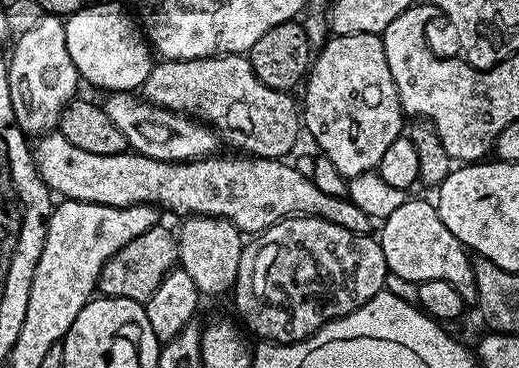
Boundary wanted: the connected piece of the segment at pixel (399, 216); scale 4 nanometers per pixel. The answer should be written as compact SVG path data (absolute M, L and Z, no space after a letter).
M411 197L404 201L381 223L380 241L387 271L406 282L417 284L424 280L444 280L460 292L467 304L477 303L474 283L474 264L471 255L440 220L440 212L433 201Z

